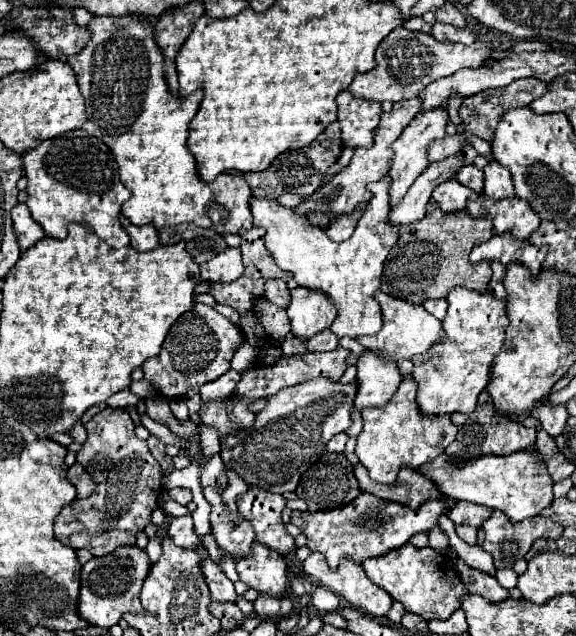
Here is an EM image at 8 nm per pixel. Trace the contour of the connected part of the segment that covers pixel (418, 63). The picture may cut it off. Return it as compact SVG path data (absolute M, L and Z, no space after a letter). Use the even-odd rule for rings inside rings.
M397 27L391 31L377 47L375 53L375 67L367 73L361 73L353 79L349 85L349 91L353 97L361 99L371 99L371 101L403 101L417 97L425 85L449 77L449 73L455 73L457 69L463 67L481 67L483 61L491 57L491 47L489 43L477 39L473 45L461 45L461 43L441 43L435 41L433 35L429 33L413 33L407 31L405 27Z

